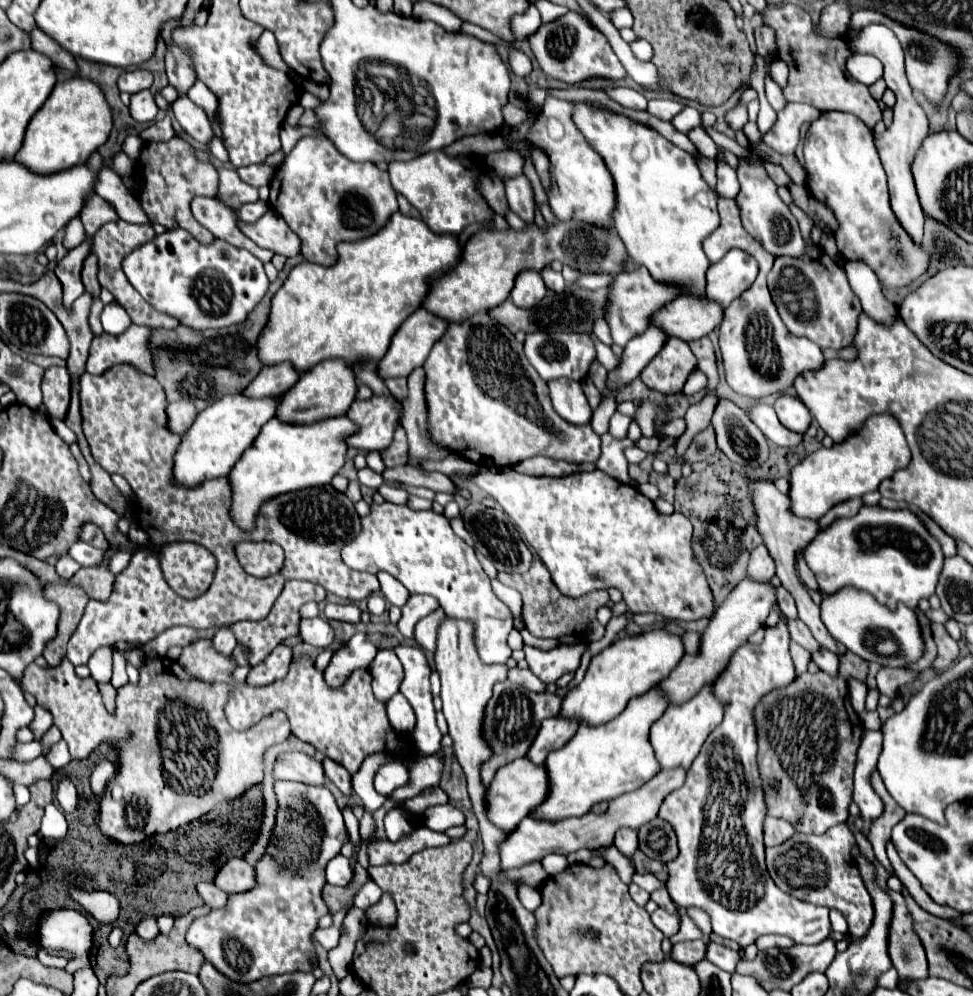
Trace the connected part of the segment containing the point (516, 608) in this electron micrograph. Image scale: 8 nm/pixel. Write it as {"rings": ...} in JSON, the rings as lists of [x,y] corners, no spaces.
{"rings":[[[492,580],[492,588],[494,588],[494,594],[512,610],[514,618],[520,616],[520,610],[522,610],[522,598],[518,592],[514,592],[512,588],[504,586],[500,580]]]}

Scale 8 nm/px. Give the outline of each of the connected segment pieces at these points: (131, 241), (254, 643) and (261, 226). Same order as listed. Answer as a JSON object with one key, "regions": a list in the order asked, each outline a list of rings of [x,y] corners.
{"regions":[[[[124,220],[104,224],[92,236],[92,254],[98,256],[98,266],[100,266],[98,280],[100,280],[100,286],[106,288],[108,292],[112,292],[114,300],[128,312],[132,324],[140,324],[140,326],[148,326],[148,328],[176,328],[178,326],[176,318],[154,310],[146,300],[142,300],[142,296],[136,294],[136,290],[132,288],[132,284],[128,282],[128,278],[124,276],[124,272],[120,268],[120,262],[128,252],[132,252],[134,248],[146,244],[152,238],[154,238],[154,230],[152,230],[150,224],[130,224],[130,222],[124,222]]],[[[288,580],[288,584],[284,584],[282,588],[282,594],[276,598],[276,604],[272,606],[268,618],[260,620],[260,622],[236,622],[229,625],[230,629],[240,644],[246,646],[246,656],[248,656],[248,662],[250,666],[256,666],[260,660],[264,660],[282,640],[290,638],[290,636],[296,636],[298,634],[298,622],[300,622],[300,606],[310,602],[310,600],[324,600],[326,596],[326,590],[318,584],[312,584],[312,582],[304,582],[304,580]]],[[[268,210],[254,224],[246,224],[240,220],[238,224],[240,230],[262,248],[268,248],[286,258],[296,256],[300,252],[300,238],[288,228],[288,224],[284,224],[284,218],[280,218],[274,210]]]]}

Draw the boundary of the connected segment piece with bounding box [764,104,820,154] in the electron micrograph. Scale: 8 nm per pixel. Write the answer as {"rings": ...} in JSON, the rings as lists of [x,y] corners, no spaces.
{"rings":[[[788,104],[780,114],[770,132],[764,134],[764,142],[780,154],[794,154],[798,146],[800,126],[806,120],[816,120],[820,112],[808,104]]]}

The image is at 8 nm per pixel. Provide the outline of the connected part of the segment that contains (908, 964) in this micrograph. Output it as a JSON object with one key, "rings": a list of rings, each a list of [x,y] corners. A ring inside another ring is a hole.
{"rings":[[[888,890],[892,896],[892,920],[888,926],[888,956],[902,980],[922,980],[928,976],[926,952],[912,928],[906,902],[900,892]]]}

